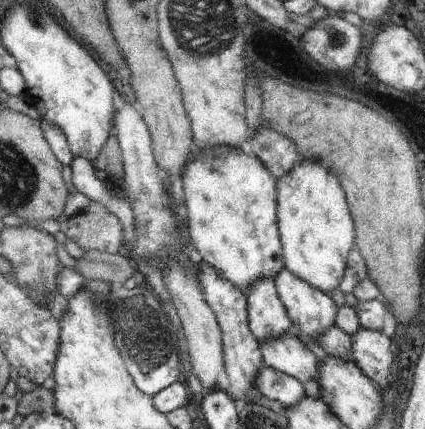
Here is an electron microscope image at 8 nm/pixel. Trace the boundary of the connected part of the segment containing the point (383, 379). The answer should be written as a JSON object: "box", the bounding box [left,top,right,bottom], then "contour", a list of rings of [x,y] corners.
{"box":[351,328,396,389],"contour":[[[360,328],[351,342],[352,363],[379,389],[390,387],[396,370],[392,340],[380,331]]]}

